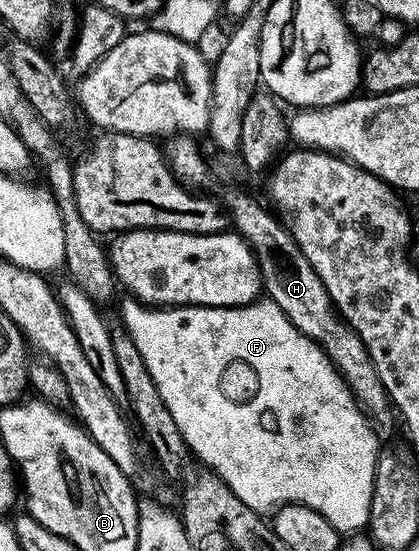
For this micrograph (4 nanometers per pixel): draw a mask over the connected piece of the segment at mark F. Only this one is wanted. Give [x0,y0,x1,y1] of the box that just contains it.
[121,299,380,535]

